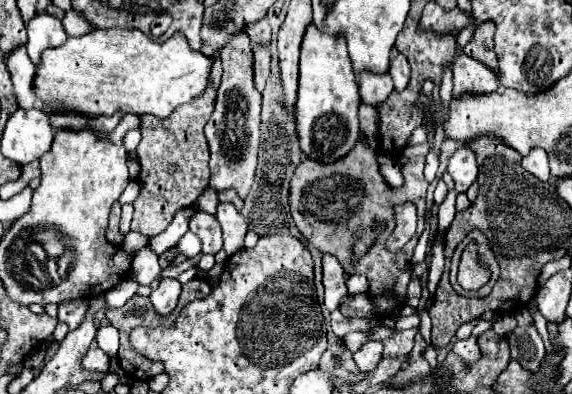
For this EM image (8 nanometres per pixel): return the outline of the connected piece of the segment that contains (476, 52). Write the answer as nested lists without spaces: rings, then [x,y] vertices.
[[[491,22],[481,24],[475,32],[475,36],[471,38],[471,42],[463,48],[463,52],[479,62],[483,62],[487,68],[495,70],[495,74],[499,76],[499,66],[497,66],[497,56],[493,52],[493,34],[495,34],[495,26]]]

